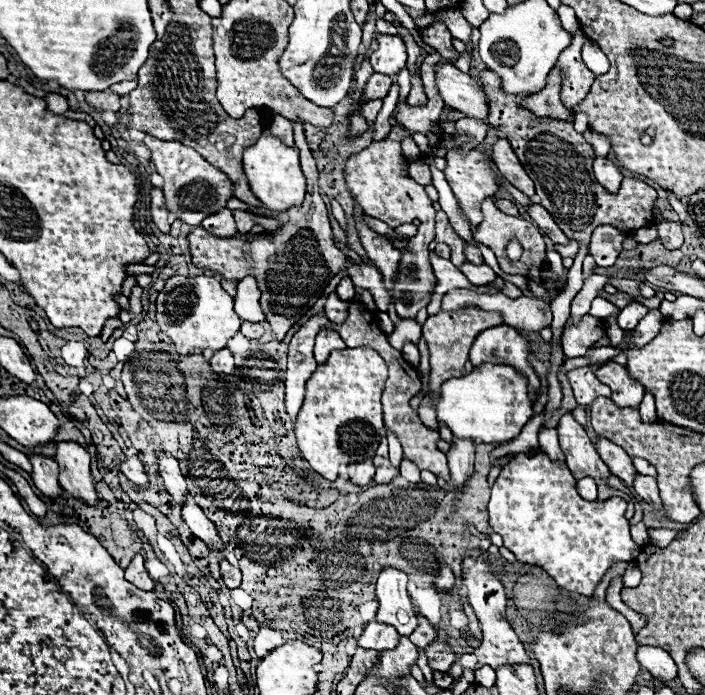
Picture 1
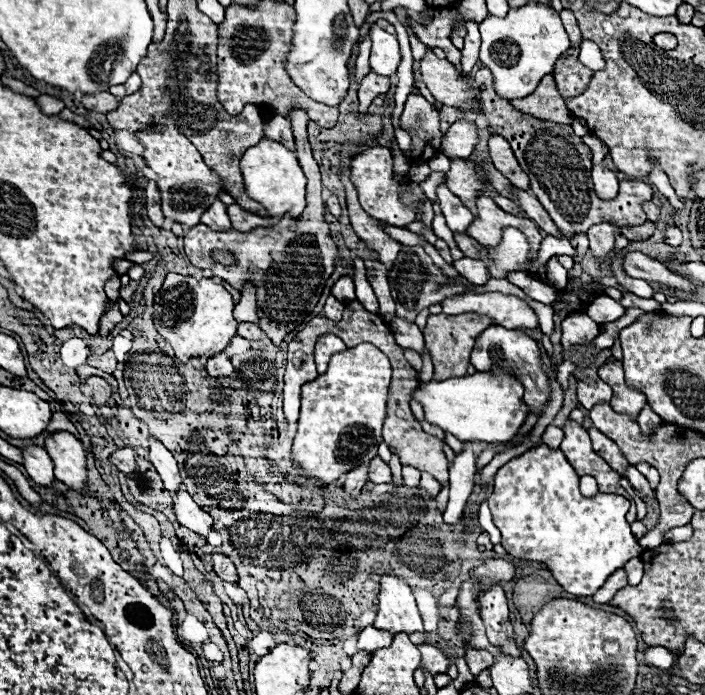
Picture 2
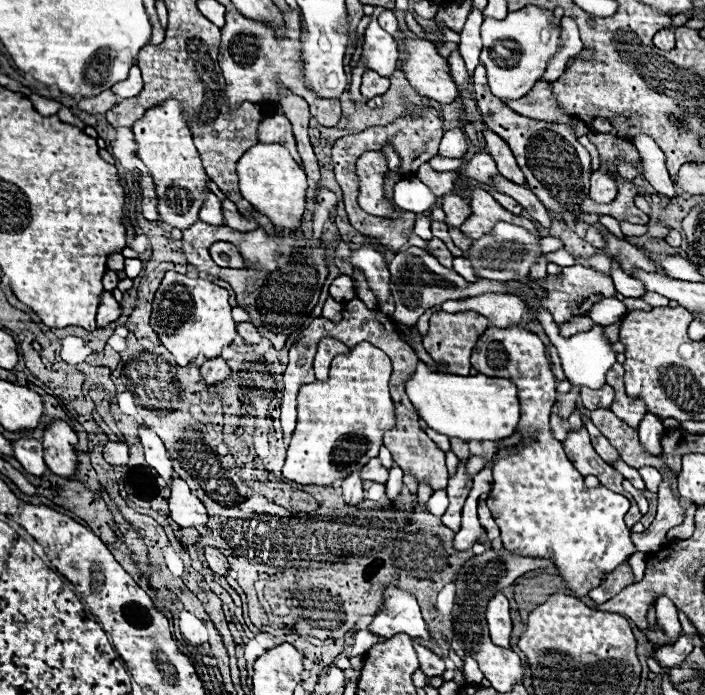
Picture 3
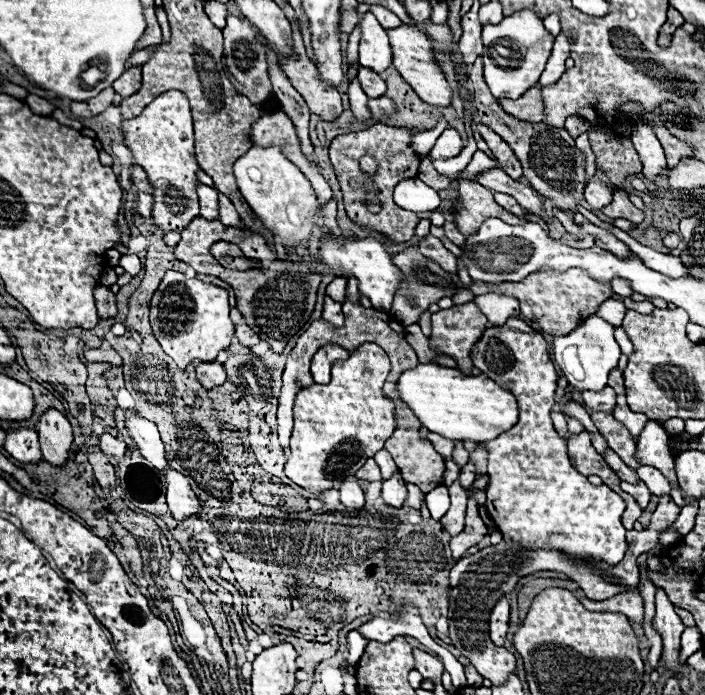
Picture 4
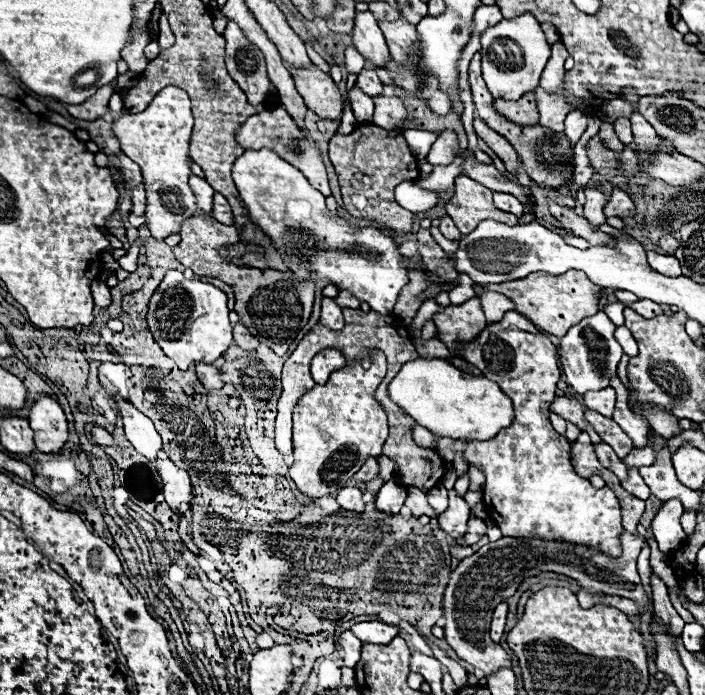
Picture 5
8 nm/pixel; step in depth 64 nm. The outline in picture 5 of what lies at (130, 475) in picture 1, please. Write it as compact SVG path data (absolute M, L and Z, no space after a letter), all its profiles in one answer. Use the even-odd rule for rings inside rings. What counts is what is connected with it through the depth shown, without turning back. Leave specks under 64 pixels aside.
M92 424L92 426L88 428L88 434L90 434L90 438L92 438L96 444L100 444L100 446L112 446L112 444L114 444L110 432L106 432L102 426Z

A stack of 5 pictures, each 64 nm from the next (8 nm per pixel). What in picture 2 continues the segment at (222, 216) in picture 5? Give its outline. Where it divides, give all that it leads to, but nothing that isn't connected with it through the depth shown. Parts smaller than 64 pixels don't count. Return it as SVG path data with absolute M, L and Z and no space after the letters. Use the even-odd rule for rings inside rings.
M230 204L228 208L228 216L232 222L232 228L238 232L250 232L258 226L272 226L272 222L276 222L274 218L260 218L260 216L252 216L250 212L242 212L242 208L238 204Z

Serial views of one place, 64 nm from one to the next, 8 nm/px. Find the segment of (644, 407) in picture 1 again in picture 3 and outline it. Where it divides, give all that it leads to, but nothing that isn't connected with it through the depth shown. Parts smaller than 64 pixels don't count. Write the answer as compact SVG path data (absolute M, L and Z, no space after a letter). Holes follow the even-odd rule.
M646 414L644 420L640 422L638 434L640 434L640 444L652 454L652 456L662 456L662 436L664 436L666 428L662 426L660 418Z

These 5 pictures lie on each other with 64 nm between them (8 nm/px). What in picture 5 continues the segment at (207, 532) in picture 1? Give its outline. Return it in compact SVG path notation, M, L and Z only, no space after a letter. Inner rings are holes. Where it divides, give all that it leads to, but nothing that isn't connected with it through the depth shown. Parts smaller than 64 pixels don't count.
M162 450L156 458L156 470L162 478L162 492L166 496L166 502L172 510L190 510L190 498L192 498L192 486L188 472L178 468Z

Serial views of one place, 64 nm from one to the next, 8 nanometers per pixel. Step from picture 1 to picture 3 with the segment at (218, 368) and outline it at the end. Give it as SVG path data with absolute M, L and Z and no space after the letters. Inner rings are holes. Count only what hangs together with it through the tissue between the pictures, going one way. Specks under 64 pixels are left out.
M222 358L206 360L200 366L200 376L206 380L206 384L214 386L214 384L218 384L218 382L222 382L222 380L226 380L230 376L230 368Z

